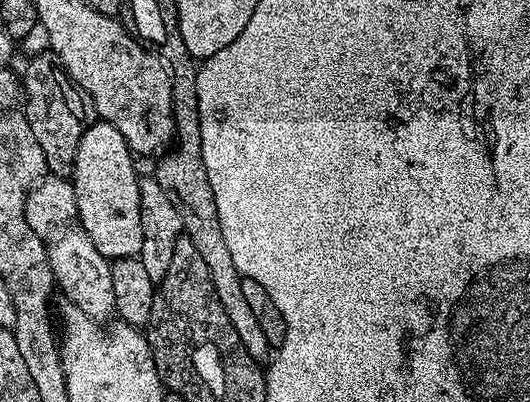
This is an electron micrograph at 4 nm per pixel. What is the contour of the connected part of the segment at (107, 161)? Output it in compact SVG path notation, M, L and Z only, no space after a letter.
M95 120L92 126L82 135L78 143L78 155L74 155L74 167L70 178L76 196L76 216L79 228L94 243L102 256L110 262L123 257L135 257L142 247L142 211L140 210L140 177L136 173L134 154L126 139L122 139L122 131L110 123Z

